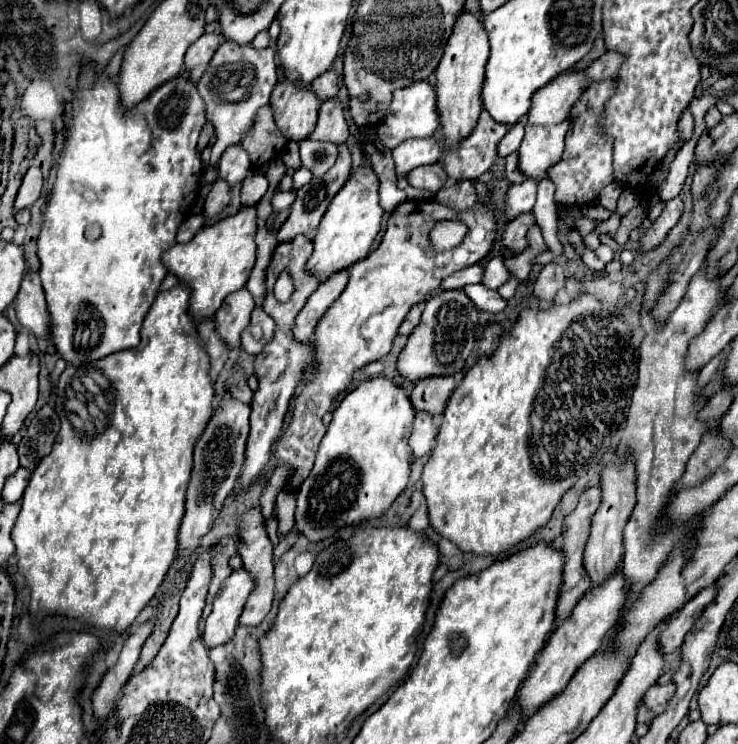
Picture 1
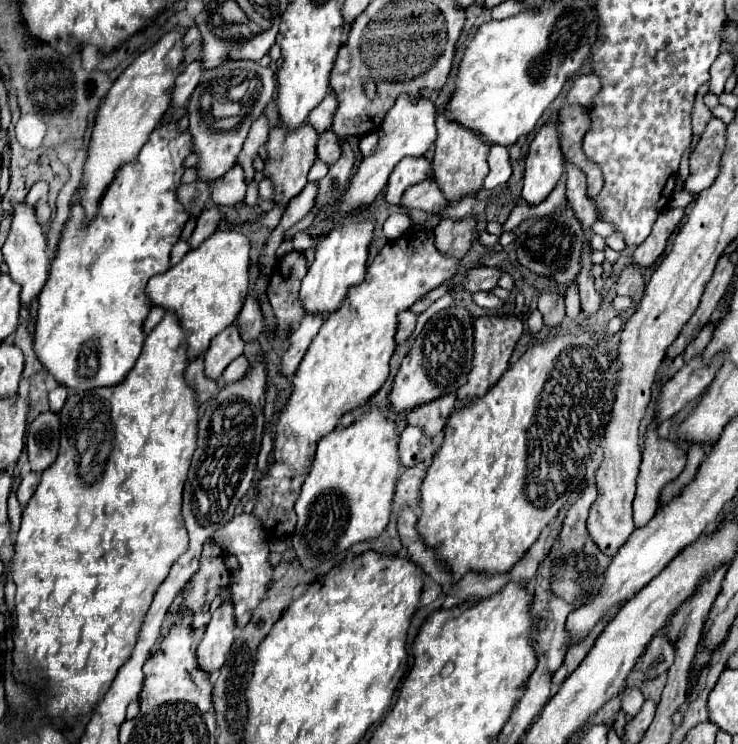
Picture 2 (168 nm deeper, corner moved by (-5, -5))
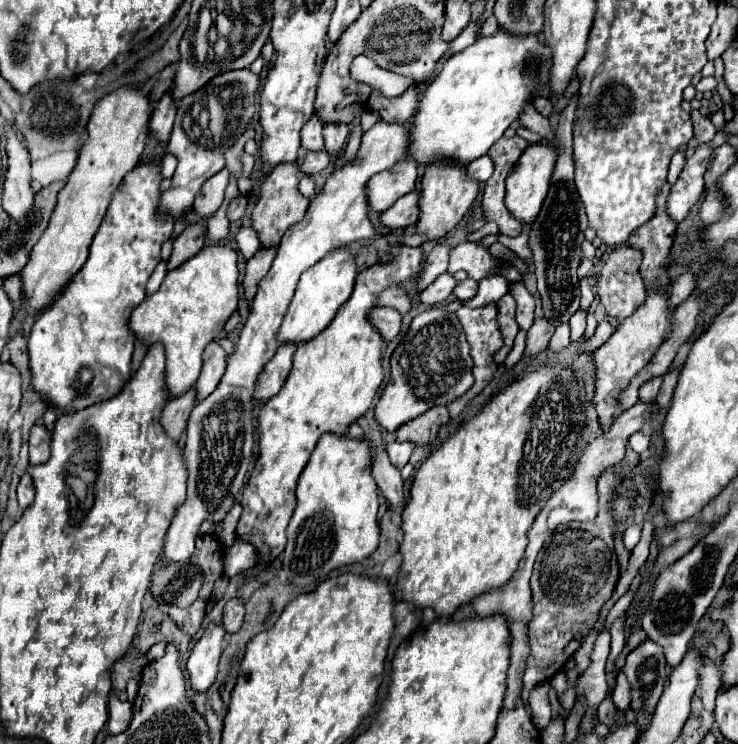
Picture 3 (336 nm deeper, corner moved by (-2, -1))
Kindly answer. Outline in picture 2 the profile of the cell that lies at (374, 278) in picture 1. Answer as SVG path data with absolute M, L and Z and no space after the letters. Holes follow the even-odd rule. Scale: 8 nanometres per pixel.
M411 227L405 235L401 235L395 241L385 243L385 247L379 251L379 255L373 259L373 263L367 267L365 279L359 285L353 285L347 291L347 297L343 299L341 307L325 317L325 323L321 325L321 331L311 341L309 351L305 353L305 359L301 361L299 369L293 377L293 393L287 405L279 413L277 429L275 429L275 447L273 447L273 467L269 477L261 477L259 483L259 501L255 505L255 515L261 517L267 537L277 539L293 533L297 515L295 515L295 501L301 493L301 485L307 479L307 469L313 463L317 443L323 435L331 433L339 421L339 417L359 405L363 405L387 379L389 375L389 359L395 351L395 333L397 333L397 321L399 313L405 309L411 309L413 303L423 299L429 291L439 287L441 283L449 281L457 273L459 259L449 257L441 253L435 247L435 235L433 231ZM265 499L271 501L271 507L265 509Z

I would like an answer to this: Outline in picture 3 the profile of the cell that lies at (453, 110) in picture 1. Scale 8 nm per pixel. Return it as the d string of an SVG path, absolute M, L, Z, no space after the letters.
M434 163L426 167L420 191L420 217L416 223L416 233L424 233L426 241L444 239L468 213L472 201L478 195L478 181L466 175L466 169L454 163Z

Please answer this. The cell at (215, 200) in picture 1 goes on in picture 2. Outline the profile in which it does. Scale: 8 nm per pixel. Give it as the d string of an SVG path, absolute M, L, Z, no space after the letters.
M217 205L209 207L207 211L203 211L203 213L199 215L197 227L195 227L195 231L193 231L191 239L189 239L191 249L195 249L197 245L201 245L201 243L205 241L205 237L211 235L211 233L219 227L219 221L221 221L221 213L219 213L219 207L217 207Z

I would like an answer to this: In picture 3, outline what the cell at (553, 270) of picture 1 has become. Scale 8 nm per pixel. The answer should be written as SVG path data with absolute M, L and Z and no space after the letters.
M544 317L540 321L534 321L534 325L530 327L528 335L526 335L526 349L524 349L524 357L536 357L540 351L544 351L548 347L548 341L554 333L554 327L548 325L544 321Z

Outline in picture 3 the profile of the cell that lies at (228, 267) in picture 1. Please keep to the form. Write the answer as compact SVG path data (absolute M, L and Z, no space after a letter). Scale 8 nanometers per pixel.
M208 245L198 255L182 263L178 269L166 273L162 287L152 297L146 297L130 315L130 329L138 341L148 347L160 343L166 349L166 385L170 397L180 397L186 393L198 379L202 367L202 351L204 347L218 339L224 329L226 319L236 311L238 305L238 253L230 247Z

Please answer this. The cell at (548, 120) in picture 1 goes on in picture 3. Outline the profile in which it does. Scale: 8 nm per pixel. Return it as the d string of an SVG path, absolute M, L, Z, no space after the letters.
M544 143L530 145L520 155L520 159L516 161L514 169L510 171L510 175L506 179L506 197L504 197L504 203L516 221L520 221L520 223L536 221L540 207L546 199L546 193L550 189L550 175L552 175L554 165L556 165L556 153L552 147L548 147Z

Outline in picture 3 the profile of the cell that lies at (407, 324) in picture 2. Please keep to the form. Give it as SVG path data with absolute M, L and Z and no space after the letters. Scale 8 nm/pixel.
M374 307L370 311L370 323L382 335L384 341L392 341L400 333L400 321L402 321L402 315L396 309Z

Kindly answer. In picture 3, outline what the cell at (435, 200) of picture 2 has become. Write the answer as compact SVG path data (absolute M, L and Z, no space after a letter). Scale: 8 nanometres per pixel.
M412 191L396 201L388 211L380 215L380 221L388 229L404 229L418 221L418 193Z

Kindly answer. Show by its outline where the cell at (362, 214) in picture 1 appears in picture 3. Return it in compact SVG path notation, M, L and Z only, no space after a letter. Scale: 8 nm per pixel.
M336 249L336 253L328 253L324 261L318 261L312 269L304 271L304 275L298 281L296 293L288 305L288 311L284 313L282 325L276 333L278 345L286 343L306 343L316 337L316 333L322 333L334 319L336 311L340 309L342 303L348 301L354 289L354 279L356 279L356 261L350 261L350 253L346 249Z

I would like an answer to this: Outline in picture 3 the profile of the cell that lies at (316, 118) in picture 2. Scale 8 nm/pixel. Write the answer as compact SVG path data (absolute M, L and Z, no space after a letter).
M312 115L310 121L302 127L302 149L306 149L306 151L326 151L324 139L322 139L322 129L324 129L324 123L320 121L320 117Z

